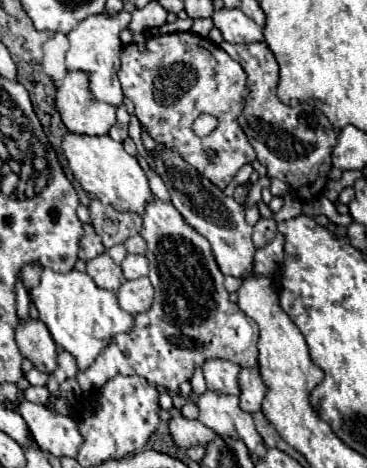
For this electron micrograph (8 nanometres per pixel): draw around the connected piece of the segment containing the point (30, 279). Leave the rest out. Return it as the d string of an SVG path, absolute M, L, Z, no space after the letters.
M27 265L27 267L23 267L21 277L23 277L23 285L25 285L27 293L29 293L33 287L37 287L39 275L41 275L41 269L39 269L37 265Z

